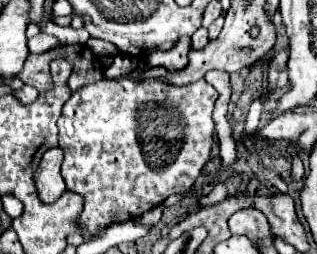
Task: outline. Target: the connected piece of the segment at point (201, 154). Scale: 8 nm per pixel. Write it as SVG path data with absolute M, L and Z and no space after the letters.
M158 77L102 79L72 93L58 119L58 141L64 151L62 177L66 187L84 197L80 225L86 225L90 233L98 233L112 223L140 217L144 211L158 207L168 195L188 191L210 159L216 135L212 121L216 97L214 87L204 79L178 87Z

